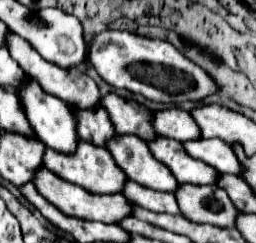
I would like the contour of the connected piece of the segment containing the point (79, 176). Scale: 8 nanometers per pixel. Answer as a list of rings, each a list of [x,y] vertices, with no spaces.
[[[78,141],[76,151],[66,155],[66,153],[58,153],[52,151],[50,147],[44,149],[44,167],[50,167],[50,171],[54,171],[56,175],[62,175],[62,179],[70,181],[70,183],[78,183],[78,187],[86,189],[86,191],[94,191],[94,193],[114,193],[122,189],[122,183],[126,181],[126,175],[122,175],[122,171],[118,171],[118,167],[114,167],[114,159],[110,159],[110,153],[104,147],[86,143],[86,141]]]

